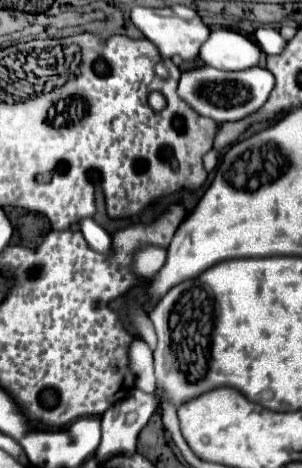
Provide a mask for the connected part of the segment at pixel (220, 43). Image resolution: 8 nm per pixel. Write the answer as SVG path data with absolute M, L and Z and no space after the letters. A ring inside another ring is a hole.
M229 29L211 31L209 39L201 45L199 57L205 65L223 71L249 69L259 63L261 49L245 35Z

